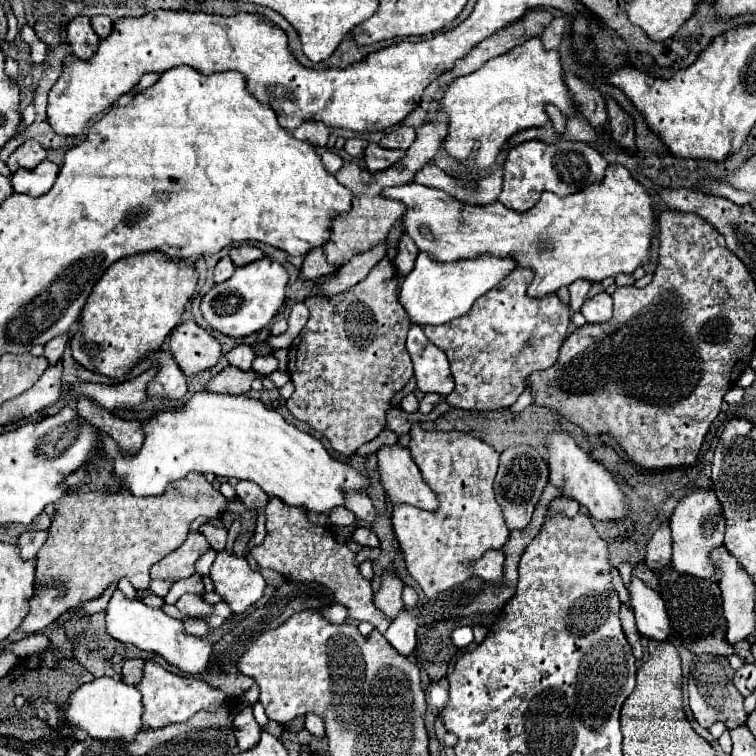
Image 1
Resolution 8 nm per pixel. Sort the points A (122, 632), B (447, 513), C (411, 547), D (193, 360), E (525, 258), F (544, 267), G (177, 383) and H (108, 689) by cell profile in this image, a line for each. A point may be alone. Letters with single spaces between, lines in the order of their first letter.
A
B C
D
E F
G
H

